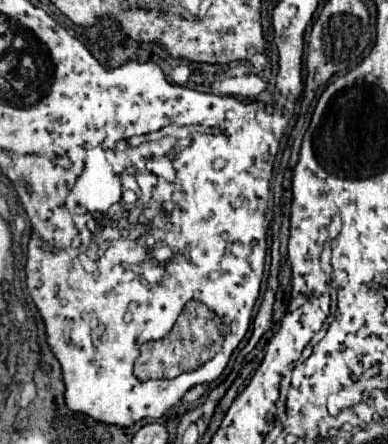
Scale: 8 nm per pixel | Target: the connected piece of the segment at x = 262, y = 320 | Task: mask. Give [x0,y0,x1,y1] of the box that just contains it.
[244,288,274,354]

